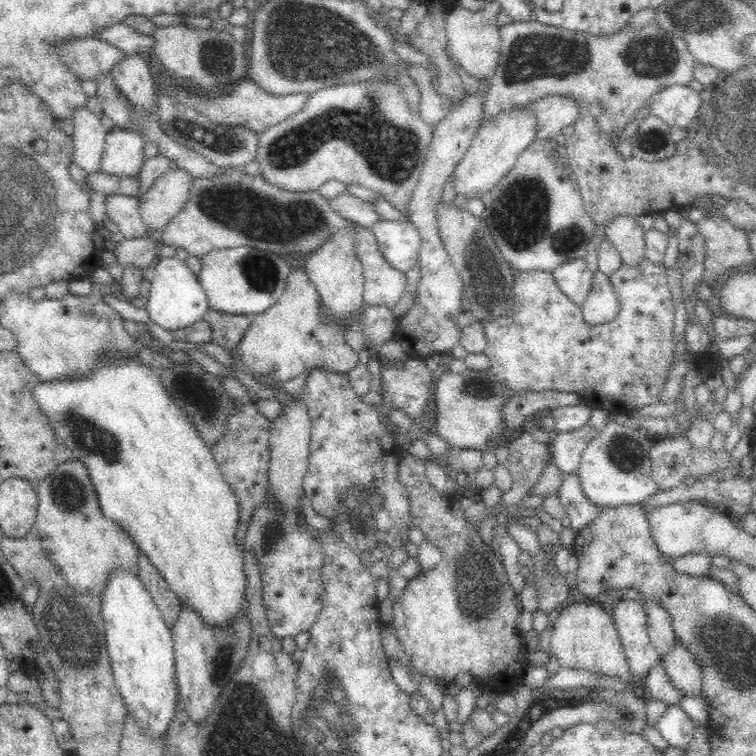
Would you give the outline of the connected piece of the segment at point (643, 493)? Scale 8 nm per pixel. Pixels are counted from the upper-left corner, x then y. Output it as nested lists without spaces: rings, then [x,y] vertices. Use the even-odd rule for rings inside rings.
[[[607,416],[603,425],[596,438],[583,450],[577,468],[582,490],[589,502],[598,508],[641,505],[659,490],[651,473],[650,449],[653,446],[649,434],[634,424],[618,424]]]

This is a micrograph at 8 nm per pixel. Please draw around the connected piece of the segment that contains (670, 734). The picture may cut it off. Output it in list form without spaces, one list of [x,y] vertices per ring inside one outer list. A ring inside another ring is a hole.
[[[670,705],[666,712],[658,719],[655,727],[662,734],[663,739],[674,748],[690,748],[694,739],[695,724],[680,706]]]

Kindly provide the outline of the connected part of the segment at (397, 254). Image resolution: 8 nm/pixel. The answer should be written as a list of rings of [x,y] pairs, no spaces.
[[[409,218],[401,221],[381,219],[371,230],[381,255],[393,268],[407,273],[418,263],[421,240]]]

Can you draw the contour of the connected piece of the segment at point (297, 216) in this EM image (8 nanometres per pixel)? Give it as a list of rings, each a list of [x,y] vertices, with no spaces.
[[[240,167],[222,176],[194,179],[184,209],[158,236],[160,245],[184,248],[201,259],[218,248],[250,247],[281,256],[316,252],[333,233],[352,224],[340,217],[319,192],[287,192],[269,184],[262,174],[251,177]]]

